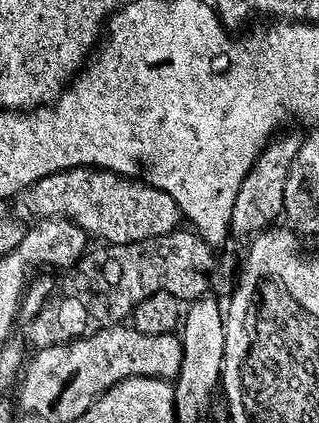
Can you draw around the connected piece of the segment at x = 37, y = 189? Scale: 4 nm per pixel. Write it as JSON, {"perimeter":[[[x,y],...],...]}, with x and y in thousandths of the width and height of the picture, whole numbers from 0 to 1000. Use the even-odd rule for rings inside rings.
{"perimeter":[[[241,392],[185,409],[150,411],[103,430],[75,461],[78,487],[107,518],[194,511],[219,515],[238,537],[282,560],[335,567],[339,579],[420,579],[524,556],[558,541],[574,520],[567,494],[542,466],[476,435],[367,414],[345,402]]]}

